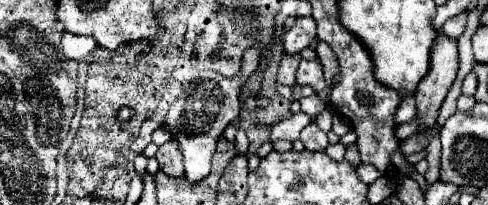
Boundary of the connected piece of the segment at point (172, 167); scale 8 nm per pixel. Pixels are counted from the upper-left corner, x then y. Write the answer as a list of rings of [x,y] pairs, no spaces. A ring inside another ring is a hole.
[[[168,140],[166,144],[162,144],[154,156],[160,164],[160,170],[170,176],[182,176],[184,174],[184,166],[182,166],[182,154],[180,154],[180,146],[176,144],[176,140]]]

